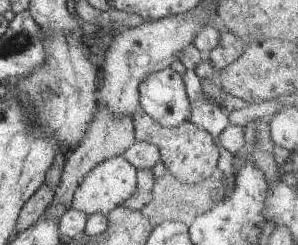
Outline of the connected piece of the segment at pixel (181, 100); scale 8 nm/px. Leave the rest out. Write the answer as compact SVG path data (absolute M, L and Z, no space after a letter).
M166 67L150 74L139 85L140 111L146 113L162 126L170 128L180 126L182 122L186 122L192 117L191 110L194 105L189 101L187 93L181 75L172 70L171 67Z

